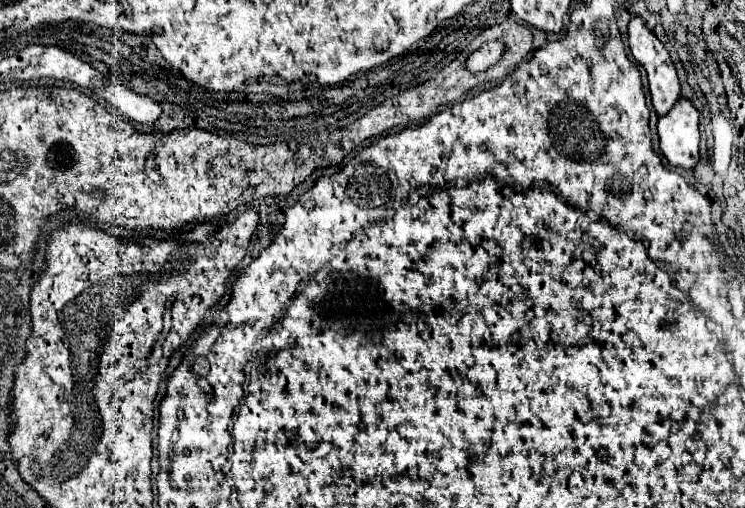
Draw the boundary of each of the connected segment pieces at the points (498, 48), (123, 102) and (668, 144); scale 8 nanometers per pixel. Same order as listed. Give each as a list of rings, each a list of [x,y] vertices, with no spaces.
[[[486,41],[478,51],[470,53],[466,59],[466,69],[474,75],[480,75],[494,67],[506,53],[506,43],[504,41]]]
[[[118,85],[118,89],[114,89],[114,97],[104,97],[104,99],[114,103],[120,109],[120,113],[126,115],[130,121],[144,125],[154,123],[162,113],[156,101],[132,91],[128,85]]]
[[[680,99],[668,115],[658,117],[658,137],[670,165],[682,169],[694,169],[698,165],[698,111],[688,99]]]

